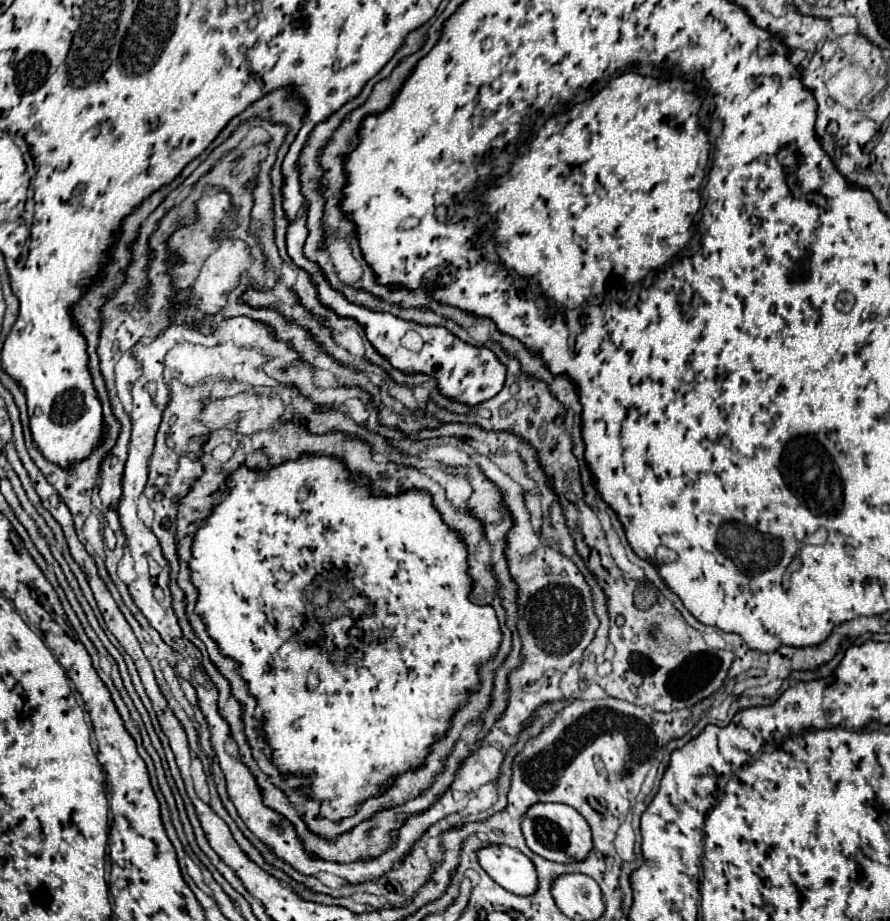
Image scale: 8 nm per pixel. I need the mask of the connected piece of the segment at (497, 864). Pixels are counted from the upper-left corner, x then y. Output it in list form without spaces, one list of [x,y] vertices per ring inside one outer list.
[[[491,845],[477,853],[481,867],[491,875],[495,883],[515,895],[537,893],[537,871],[533,861],[521,851],[507,845]]]

